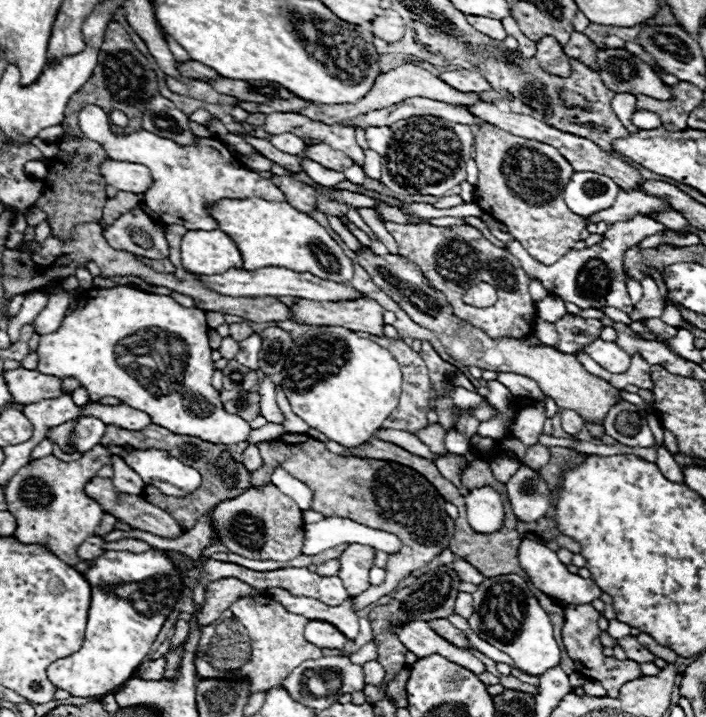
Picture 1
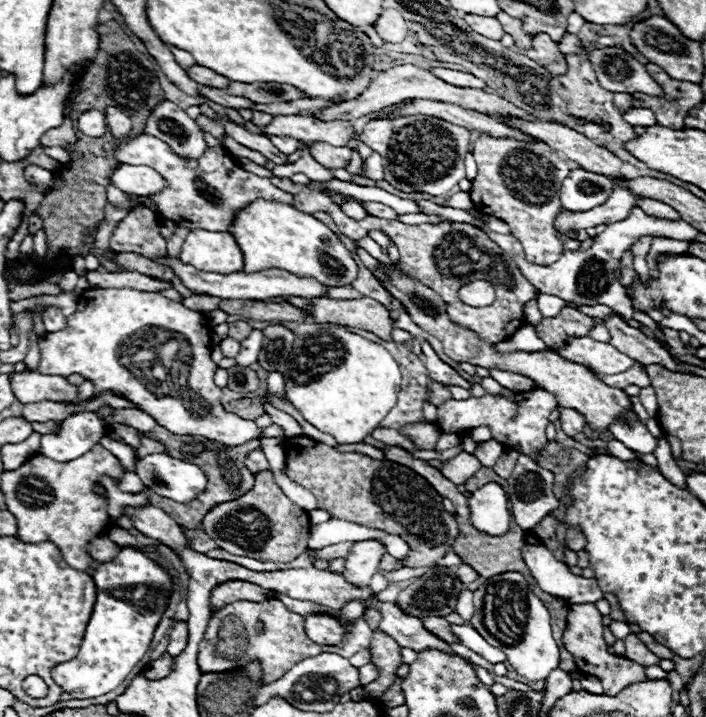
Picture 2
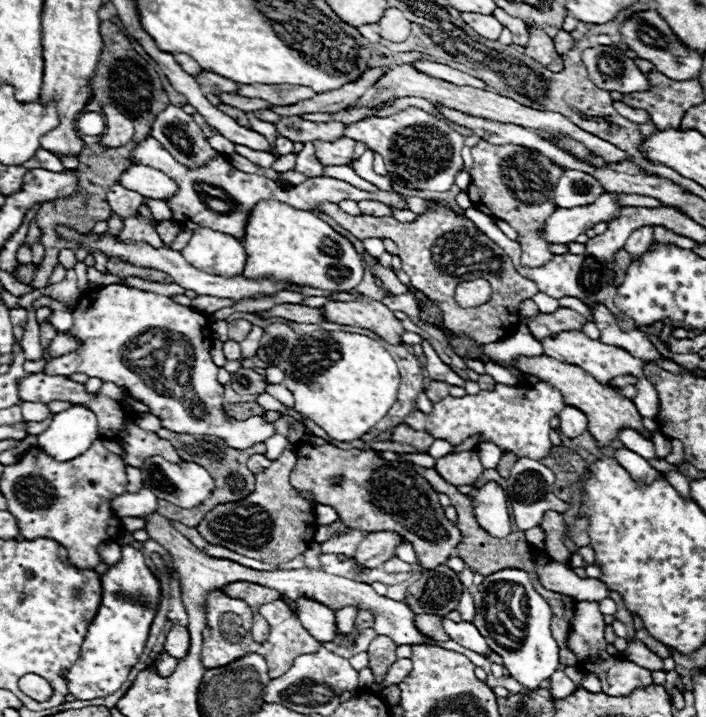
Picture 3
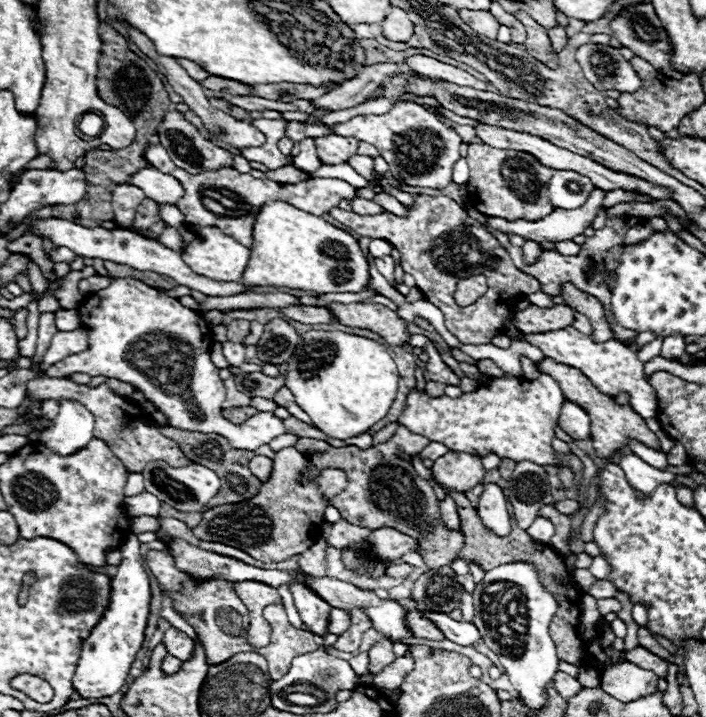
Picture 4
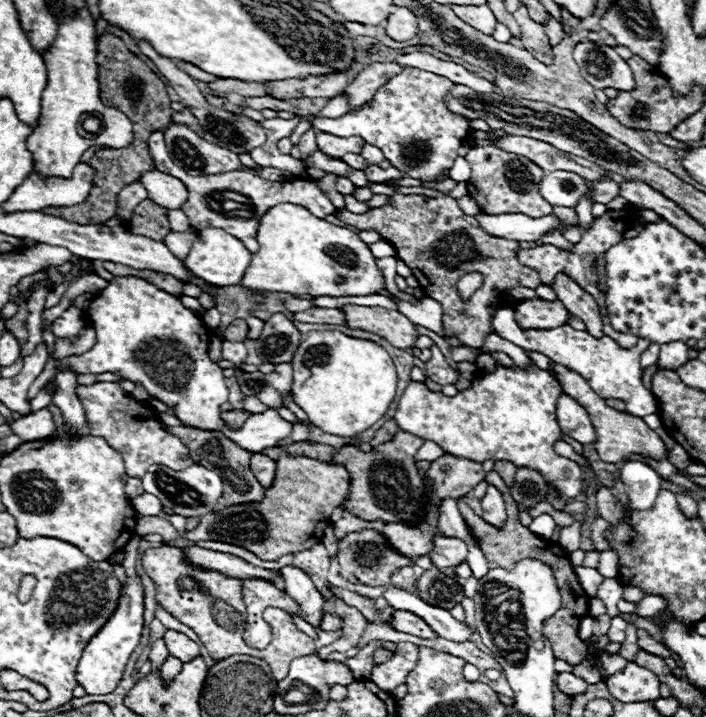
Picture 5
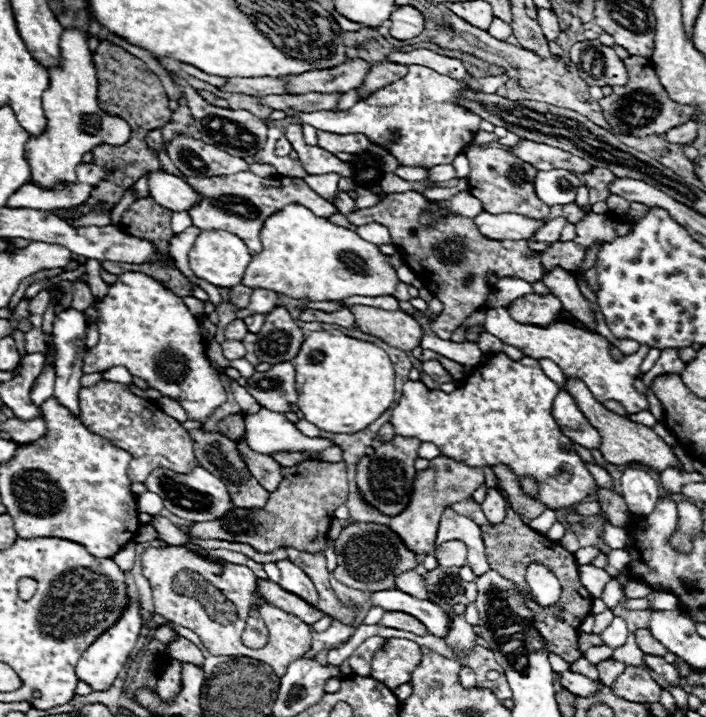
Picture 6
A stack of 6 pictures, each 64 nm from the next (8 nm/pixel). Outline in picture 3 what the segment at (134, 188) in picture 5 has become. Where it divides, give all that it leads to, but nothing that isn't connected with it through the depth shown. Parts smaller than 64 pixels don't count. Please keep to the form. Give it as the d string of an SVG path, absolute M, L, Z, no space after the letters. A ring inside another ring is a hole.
M114 184L108 190L108 204L112 206L112 212L118 214L122 220L126 220L128 216L134 216L142 202L144 202L144 196L140 196L134 190L126 190L120 184Z

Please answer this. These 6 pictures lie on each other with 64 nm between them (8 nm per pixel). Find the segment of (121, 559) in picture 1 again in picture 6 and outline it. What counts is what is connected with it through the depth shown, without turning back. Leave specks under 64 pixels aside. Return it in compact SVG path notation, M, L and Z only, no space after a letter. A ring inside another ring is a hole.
M130 600L126 612L122 614L122 620L118 620L118 624L114 624L114 628L106 630L88 650L86 656L82 656L82 660L78 660L76 666L76 674L80 680L88 682L92 686L92 690L104 690L124 668L130 652L134 650L138 638L140 638L140 630L142 630L142 616L138 610L138 604Z

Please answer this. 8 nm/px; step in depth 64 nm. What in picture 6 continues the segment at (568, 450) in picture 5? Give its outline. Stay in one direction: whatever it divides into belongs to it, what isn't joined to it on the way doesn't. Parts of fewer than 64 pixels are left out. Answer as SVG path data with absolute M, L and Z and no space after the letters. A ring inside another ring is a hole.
M586 462L586 467L588 470L590 470L591 474L594 476L601 488L606 488L608 490L614 491L612 478L605 469L588 462Z

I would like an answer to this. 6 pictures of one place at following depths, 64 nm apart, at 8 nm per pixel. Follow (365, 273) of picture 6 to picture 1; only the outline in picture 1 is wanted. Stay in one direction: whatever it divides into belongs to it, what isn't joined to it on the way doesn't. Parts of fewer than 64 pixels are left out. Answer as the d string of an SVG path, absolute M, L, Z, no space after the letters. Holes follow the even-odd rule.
M246 198L246 200L220 200L214 210L214 218L228 236L232 236L234 244L242 252L246 270L258 270L266 266L288 268L294 272L310 272L322 280L330 282L350 282L354 276L354 264L344 254L340 244L328 234L324 226L320 226L314 218L304 212L294 210L288 202L268 202L262 198Z

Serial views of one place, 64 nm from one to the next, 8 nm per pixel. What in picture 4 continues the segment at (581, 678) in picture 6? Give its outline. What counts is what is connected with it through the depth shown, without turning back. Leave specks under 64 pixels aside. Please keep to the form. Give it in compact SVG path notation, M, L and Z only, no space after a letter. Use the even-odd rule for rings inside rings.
M556 672L556 676L554 676L554 688L556 688L556 692L560 694L560 696L564 696L564 698L572 698L572 696L576 696L584 686L578 682L578 678L572 678L572 676L568 676L568 674L564 674L564 672Z

